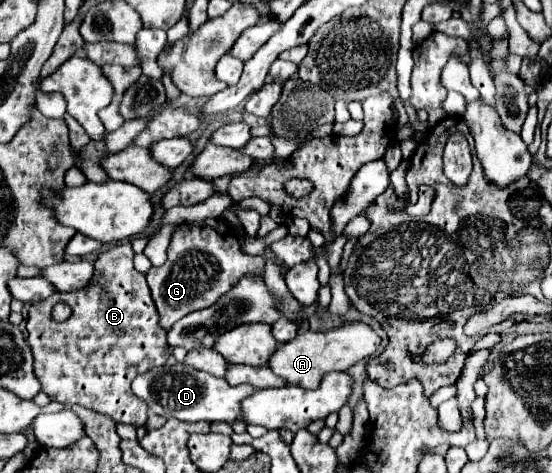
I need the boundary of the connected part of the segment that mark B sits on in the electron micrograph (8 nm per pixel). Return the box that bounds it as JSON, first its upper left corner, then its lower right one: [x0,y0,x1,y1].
[28,245,170,427]

